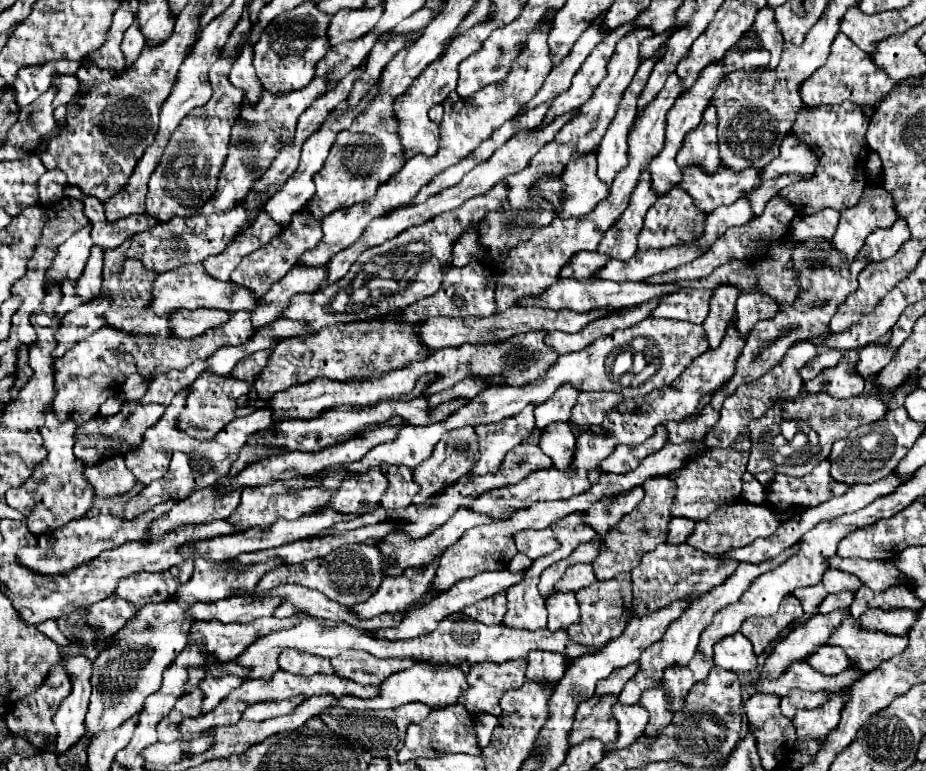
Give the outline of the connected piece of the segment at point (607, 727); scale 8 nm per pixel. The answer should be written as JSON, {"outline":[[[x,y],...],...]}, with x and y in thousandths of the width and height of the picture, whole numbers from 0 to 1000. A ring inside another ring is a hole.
{"outline":[[[639,903],[631,908],[620,929],[620,942],[613,952],[616,968],[622,968],[635,957],[646,957],[648,962],[665,962],[667,942],[665,931],[661,929],[661,913],[665,903]]]}

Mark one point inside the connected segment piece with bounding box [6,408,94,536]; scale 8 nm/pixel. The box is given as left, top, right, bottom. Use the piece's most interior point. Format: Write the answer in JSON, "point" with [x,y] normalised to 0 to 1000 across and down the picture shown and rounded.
{"point":[62,638]}

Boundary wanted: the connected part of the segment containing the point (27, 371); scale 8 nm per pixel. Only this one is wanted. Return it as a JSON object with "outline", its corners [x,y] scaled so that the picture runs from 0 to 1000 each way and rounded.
{"outline":[[[22,449],[19,454],[19,480],[17,480],[17,501],[13,501],[13,514],[22,511],[22,503],[32,493],[35,477],[30,472],[30,451]]]}

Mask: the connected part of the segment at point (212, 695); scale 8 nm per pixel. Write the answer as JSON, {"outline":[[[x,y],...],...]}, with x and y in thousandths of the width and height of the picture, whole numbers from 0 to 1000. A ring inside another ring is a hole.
{"outline":[[[225,874],[225,879],[220,879],[220,885],[216,885],[216,892],[220,898],[218,923],[227,923],[240,905],[244,905],[259,887],[261,887],[261,879],[251,879],[251,874],[244,874],[242,879],[229,879]]]}

